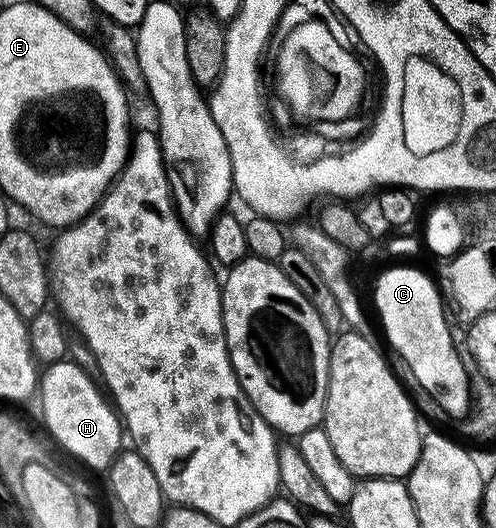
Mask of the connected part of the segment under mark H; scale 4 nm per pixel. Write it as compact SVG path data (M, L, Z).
M71 360L47 365L38 378L38 399L53 438L84 463L104 470L120 452L124 430L117 411L101 394L87 372Z

